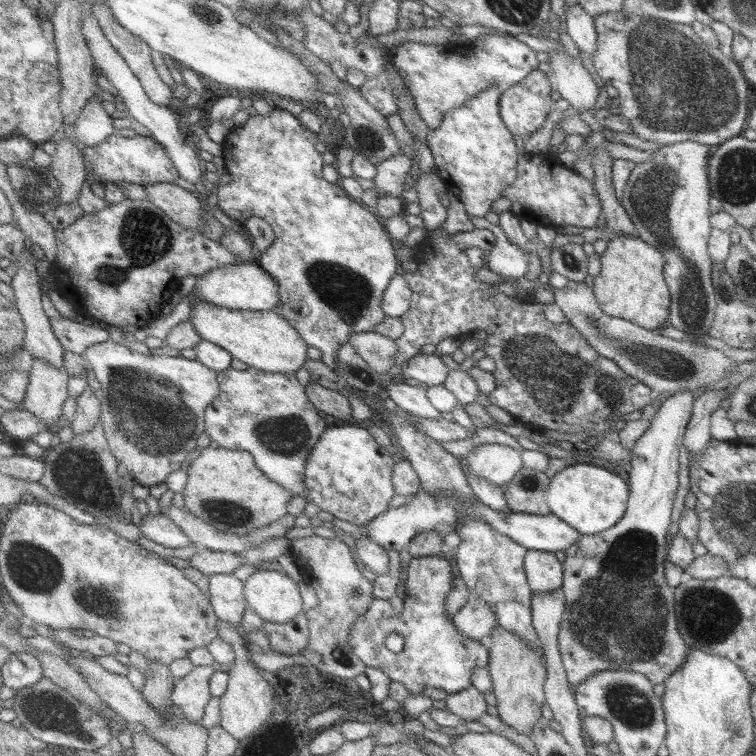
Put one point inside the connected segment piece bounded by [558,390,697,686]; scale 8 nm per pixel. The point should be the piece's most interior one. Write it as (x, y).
(619, 614)

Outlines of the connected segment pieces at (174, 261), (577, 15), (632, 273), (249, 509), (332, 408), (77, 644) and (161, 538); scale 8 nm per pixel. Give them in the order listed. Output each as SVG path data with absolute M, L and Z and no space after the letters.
M126 199L124 202L118 204L109 205L105 209L96 213L85 214L77 223L68 228L57 230L58 234L58 248L57 248L57 259L53 264L54 278L56 279L56 290L64 298L68 299L72 304L86 316L92 316L98 320L102 320L111 329L119 331L130 324L138 326L141 330L145 327L150 327L153 322L156 322L158 318L162 318L162 312L164 312L164 306L168 302L172 302L173 294L177 292L179 285L187 276L204 277L205 274L213 272L213 270L221 269L222 267L246 263L245 260L238 260L233 254L232 250L226 249L221 242L216 240L210 240L208 236L204 236L200 229L191 229L181 224L178 224L165 210L162 210L159 206L156 206L152 201L149 200L132 200Z
M577 3L567 8L564 18L566 21L564 33L570 36L584 54L593 54L597 49L594 17L588 15Z
M618 237L607 242L606 250L598 257L600 274L589 279L589 283L604 314L628 319L655 333L658 328L669 326L672 298L663 273L665 258L656 248L646 245L639 237Z
M207 447L197 454L189 467L189 484L184 490L185 505L194 515L220 530L248 535L258 528L271 526L288 516L292 491L270 479L246 450Z
M311 383L307 387L307 394L311 401L327 414L336 418L350 419L354 416L350 397L338 392L334 385L325 383Z
M55 630L59 641L72 649L81 650L85 654L98 658L100 656L116 656L118 654L119 642L106 636L96 635L92 638L78 636L72 630Z
M148 515L137 519L137 525L143 536L168 548L190 546L192 539L172 518L163 515Z

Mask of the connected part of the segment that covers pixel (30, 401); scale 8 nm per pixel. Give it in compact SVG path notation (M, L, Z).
M35 358L30 375L25 408L40 416L44 425L55 427L65 420L64 404L70 398L69 382L72 376L42 358Z

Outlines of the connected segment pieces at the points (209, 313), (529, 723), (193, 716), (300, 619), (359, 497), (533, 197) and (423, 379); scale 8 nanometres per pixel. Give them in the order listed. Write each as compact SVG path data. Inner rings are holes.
M200 301L192 311L191 318L204 341L219 344L251 368L292 374L305 368L305 364L310 360L309 342L298 327L277 310L232 310L230 307Z
M496 627L490 634L489 675L493 693L497 700L498 718L517 733L529 735L542 718L541 708L545 704L543 686L547 677L544 659L541 659L518 635Z
M200 665L185 676L177 679L173 688L173 702L179 712L192 722L204 722L210 701L213 700L211 682L217 673L213 665Z
M306 612L286 624L265 621L264 631L274 651L288 654L303 654L311 639L311 620Z
M357 425L330 427L310 455L304 499L342 521L368 526L392 510L390 504L397 496L393 482L396 469L391 449L382 448L368 428Z
M525 153L519 162L518 170L516 180L502 192L501 196L512 202L512 206L521 217L530 219L536 225L549 227L558 224L558 226L585 228L587 231L593 231L596 228L596 222L598 222L603 210L600 197L597 195L597 190L592 181L582 177L574 169L568 169L553 155L544 153Z
M418 354L401 372L403 380L429 388L440 384L445 385L451 370L440 356Z

